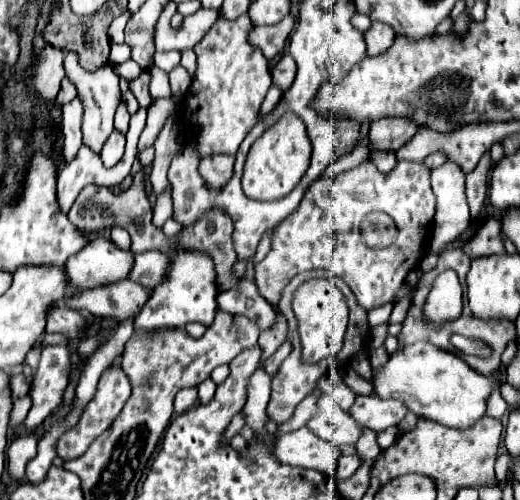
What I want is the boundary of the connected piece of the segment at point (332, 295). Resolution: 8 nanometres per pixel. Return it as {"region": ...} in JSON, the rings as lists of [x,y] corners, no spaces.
{"region":[[[309,280],[299,286],[293,300],[293,312],[299,320],[299,334],[305,362],[321,362],[343,346],[347,328],[347,304],[343,294],[329,280]]]}

